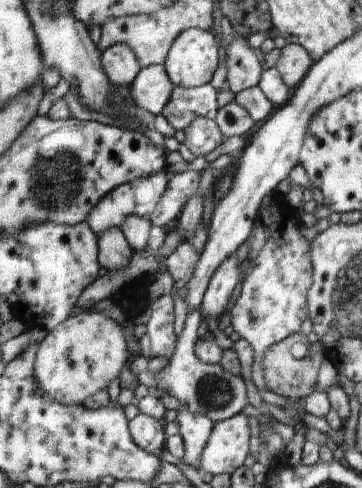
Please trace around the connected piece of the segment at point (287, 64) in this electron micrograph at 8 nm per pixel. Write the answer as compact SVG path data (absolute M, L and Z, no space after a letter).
M289 43L281 49L275 68L283 76L286 85L294 90L305 80L311 65L313 59L301 45Z

